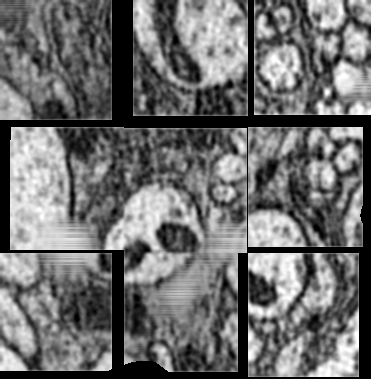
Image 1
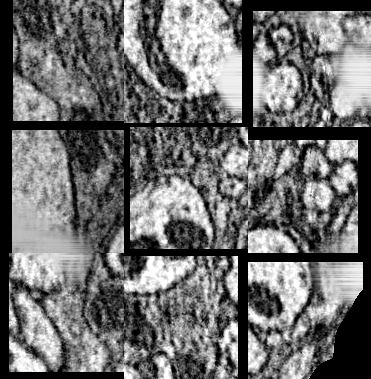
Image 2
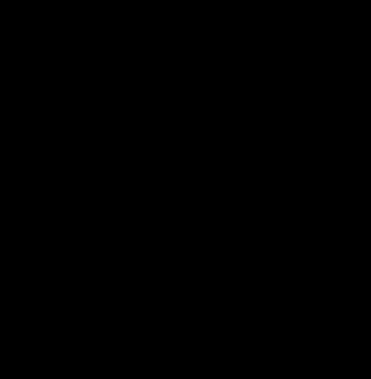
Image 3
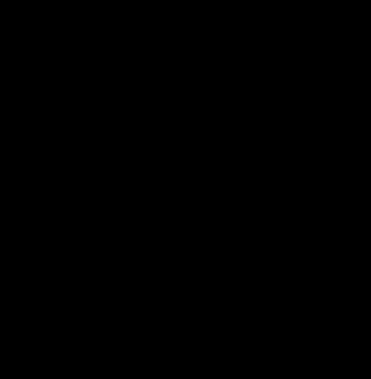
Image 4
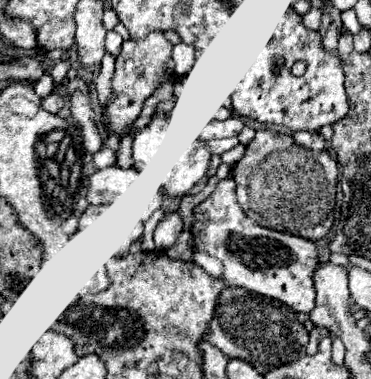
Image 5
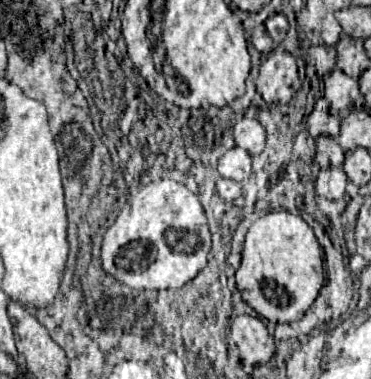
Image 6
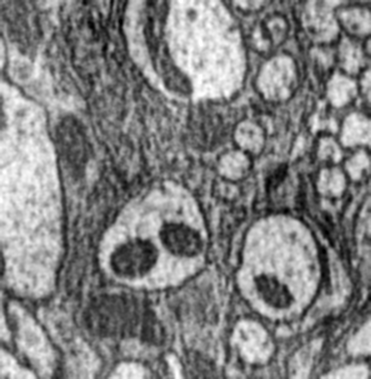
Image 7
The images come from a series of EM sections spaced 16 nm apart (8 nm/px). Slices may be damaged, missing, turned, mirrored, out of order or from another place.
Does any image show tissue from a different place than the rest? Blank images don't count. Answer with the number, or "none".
5

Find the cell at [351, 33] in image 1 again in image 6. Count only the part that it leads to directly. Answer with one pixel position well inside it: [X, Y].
[352, 59]

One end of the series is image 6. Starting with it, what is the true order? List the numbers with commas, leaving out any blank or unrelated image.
6, 7, 2, 1

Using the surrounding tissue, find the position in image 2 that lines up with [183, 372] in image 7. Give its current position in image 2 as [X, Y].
[173, 374]

